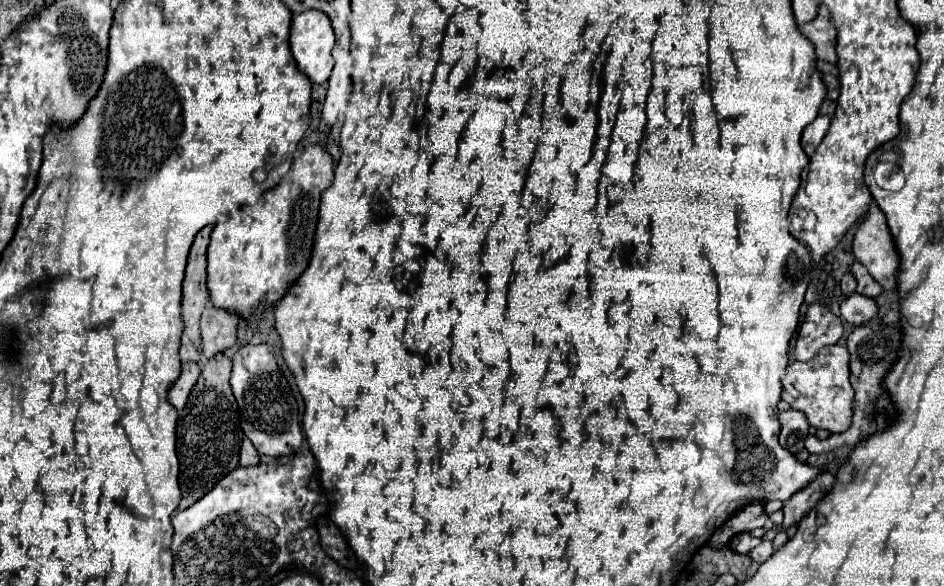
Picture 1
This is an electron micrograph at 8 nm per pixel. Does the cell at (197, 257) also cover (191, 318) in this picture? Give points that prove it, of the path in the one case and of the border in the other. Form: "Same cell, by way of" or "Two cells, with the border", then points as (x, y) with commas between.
Same cell, by way of (189, 288)

